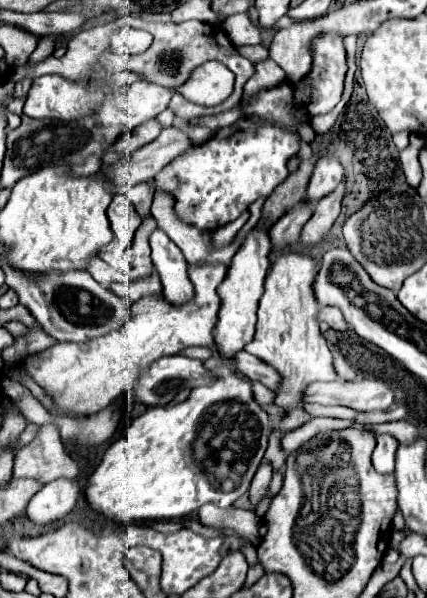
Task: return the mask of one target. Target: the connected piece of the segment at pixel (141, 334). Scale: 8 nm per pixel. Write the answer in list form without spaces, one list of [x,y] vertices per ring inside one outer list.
[[[205,263],[199,267],[189,265],[187,273],[189,273],[189,279],[195,289],[193,297],[187,303],[173,305],[165,299],[163,293],[143,297],[137,303],[133,303],[131,317],[119,331],[109,331],[107,335],[101,335],[101,337],[95,337],[95,339],[89,339],[83,343],[57,343],[57,345],[49,347],[47,351],[43,351],[41,355],[35,355],[35,359],[31,359],[31,357],[25,359],[23,369],[45,389],[47,395],[53,397],[53,401],[59,409],[71,411],[77,415],[93,415],[93,413],[105,409],[107,405],[111,405],[119,395],[123,395],[129,389],[129,383],[135,379],[135,375],[123,375],[125,369],[121,369],[121,363],[127,363],[129,367],[133,367],[131,373],[135,373],[139,367],[149,365],[165,355],[177,355],[179,351],[183,351],[191,345],[213,347],[213,327],[215,327],[217,311],[219,311],[217,285],[225,279],[227,267],[223,267],[223,263]]]

